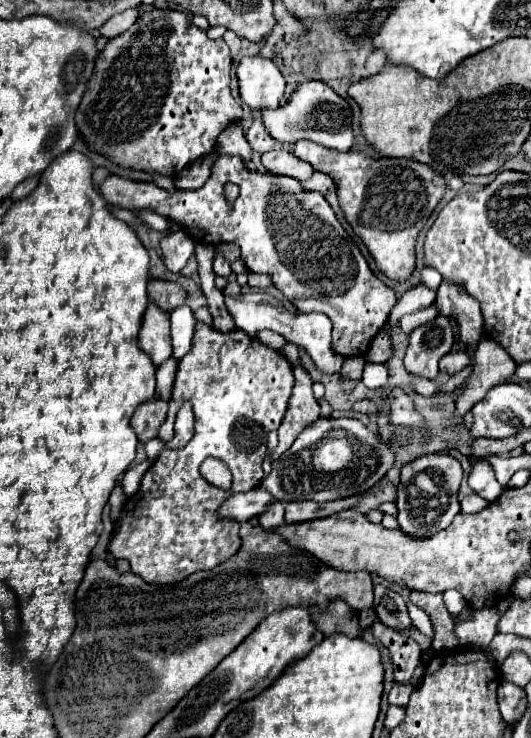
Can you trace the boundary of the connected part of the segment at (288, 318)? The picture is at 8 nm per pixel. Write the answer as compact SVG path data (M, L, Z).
M247 291L237 297L225 297L225 307L227 307L229 315L233 317L237 329L249 333L251 337L263 329L277 331L287 341L303 347L311 355L311 359L315 361L319 371L323 371L327 375L339 375L343 357L337 357L337 353L331 349L331 321L327 315L323 315L323 313L307 313L307 315L287 313L279 301L271 299L271 295L261 293L261 291Z

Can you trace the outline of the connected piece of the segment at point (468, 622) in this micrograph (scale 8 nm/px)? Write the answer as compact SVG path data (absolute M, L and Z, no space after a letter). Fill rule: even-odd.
M469 607L469 617L455 621L455 635L465 647L485 649L497 635L499 617L501 617L499 607L487 607L487 609Z

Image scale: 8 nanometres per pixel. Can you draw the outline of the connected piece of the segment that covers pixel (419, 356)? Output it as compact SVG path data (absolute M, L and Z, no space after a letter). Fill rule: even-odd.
M439 315L429 325L421 325L411 333L405 367L411 375L435 379L439 373L439 359L451 351L455 333L447 317Z

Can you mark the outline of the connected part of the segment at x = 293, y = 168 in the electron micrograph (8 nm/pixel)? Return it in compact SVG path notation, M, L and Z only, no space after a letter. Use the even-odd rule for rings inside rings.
M273 149L267 151L261 157L265 169L273 175L287 175L293 177L297 181L307 181L313 173L313 167L307 165L307 161L301 161L299 157L295 157L291 151L285 149Z

